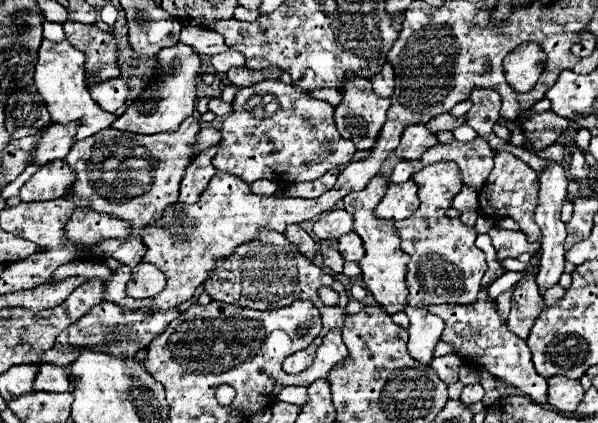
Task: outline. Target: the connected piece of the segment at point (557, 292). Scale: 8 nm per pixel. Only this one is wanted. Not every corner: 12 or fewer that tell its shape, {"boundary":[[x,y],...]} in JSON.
{"boundary":[[560,284],[548,288],[544,294],[546,308],[564,296]]}

